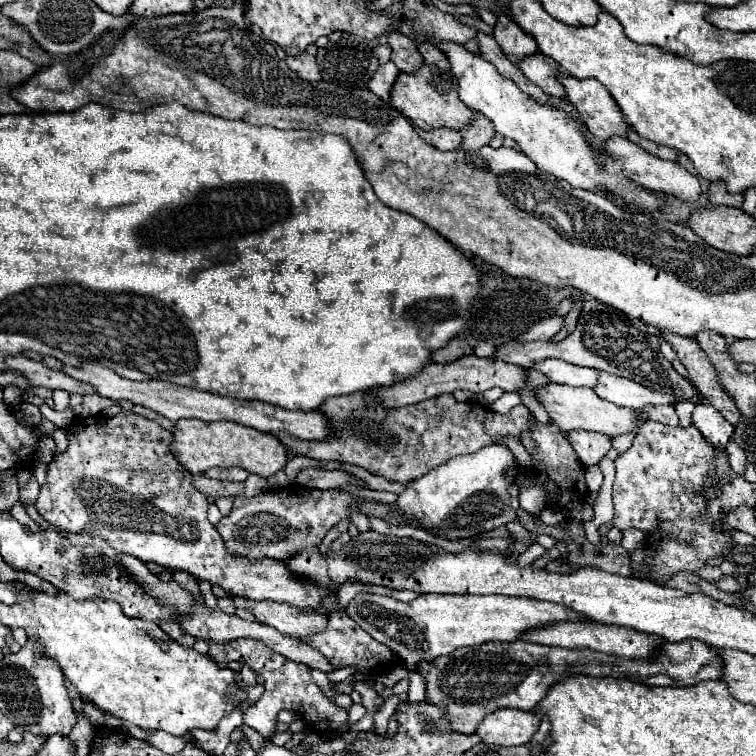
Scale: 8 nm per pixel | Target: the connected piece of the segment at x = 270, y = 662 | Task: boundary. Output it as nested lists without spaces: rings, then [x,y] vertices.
[[[239,638],[233,640],[239,642],[237,650],[241,652],[243,660],[247,662],[247,666],[253,670],[253,674],[263,676],[265,678],[265,692],[263,696],[257,700],[257,708],[247,708],[243,712],[243,724],[251,726],[253,730],[257,730],[263,738],[273,738],[277,734],[277,714],[281,710],[291,710],[295,712],[299,718],[303,718],[307,722],[307,726],[315,732],[325,732],[325,730],[335,730],[337,726],[347,722],[347,712],[341,710],[339,706],[335,706],[333,702],[329,702],[323,692],[317,688],[317,684],[311,678],[311,668],[291,662],[287,658],[283,658],[281,654],[271,652],[265,644],[257,642],[257,640],[249,640],[249,638]]]

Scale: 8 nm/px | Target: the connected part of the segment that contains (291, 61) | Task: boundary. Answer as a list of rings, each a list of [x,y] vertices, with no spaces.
[[[303,52],[301,56],[287,56],[287,66],[303,80],[321,80],[321,72],[315,64],[315,56]]]

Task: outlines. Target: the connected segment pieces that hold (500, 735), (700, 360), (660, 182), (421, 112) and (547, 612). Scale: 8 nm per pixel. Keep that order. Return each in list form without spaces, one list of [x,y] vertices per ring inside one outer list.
[[[503,708],[497,712],[491,712],[479,726],[477,736],[483,744],[493,746],[521,746],[531,740],[531,736],[539,730],[539,718],[533,716],[533,712],[517,710],[517,708]]]
[[[661,334],[679,354],[679,360],[685,364],[689,372],[689,380],[697,384],[697,390],[701,396],[717,410],[725,420],[729,420],[733,426],[741,420],[741,410],[737,408],[735,400],[721,388],[721,380],[717,380],[717,370],[713,364],[709,364],[709,358],[705,352],[701,352],[695,338],[685,338],[677,334]]]
[[[611,136],[607,142],[605,142],[605,152],[611,154],[613,158],[619,158],[623,162],[623,170],[625,174],[637,182],[639,186],[645,186],[649,190],[657,190],[657,192],[665,192],[681,202],[697,202],[703,194],[701,190],[701,184],[699,184],[699,178],[689,174],[679,162],[667,162],[667,160],[661,160],[659,156],[653,156],[649,154],[647,150],[639,148],[637,144],[633,144],[631,140],[627,138],[621,138],[621,136]]]
[[[423,64],[411,74],[401,72],[391,90],[391,104],[421,130],[435,130],[443,126],[461,130],[473,118],[473,110],[469,110],[457,96],[457,78],[451,72],[433,68],[431,64]]]
[[[361,592],[349,602],[345,612],[369,636],[373,636],[377,642],[389,646],[407,664],[419,664],[423,660],[433,660],[437,656],[451,654],[455,648],[461,648],[461,646],[477,646],[477,644],[491,642],[491,640],[515,642],[515,640],[519,640],[519,636],[523,632],[551,624],[555,620],[585,620],[581,614],[571,612],[569,608],[561,608],[559,604],[553,604],[553,602],[541,602],[541,600],[531,600],[531,598],[511,598],[511,596],[473,596],[473,594],[463,594],[463,596],[419,594],[411,602],[401,602],[401,600],[395,600],[391,596]]]

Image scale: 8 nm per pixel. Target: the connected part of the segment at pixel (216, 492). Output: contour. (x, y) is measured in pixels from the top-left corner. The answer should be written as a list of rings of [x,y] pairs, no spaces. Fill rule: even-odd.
[[[205,474],[193,476],[193,486],[199,492],[205,492],[211,498],[219,498],[219,496],[241,496],[243,494],[243,488],[245,488],[243,484],[213,480],[213,478],[207,478]]]

